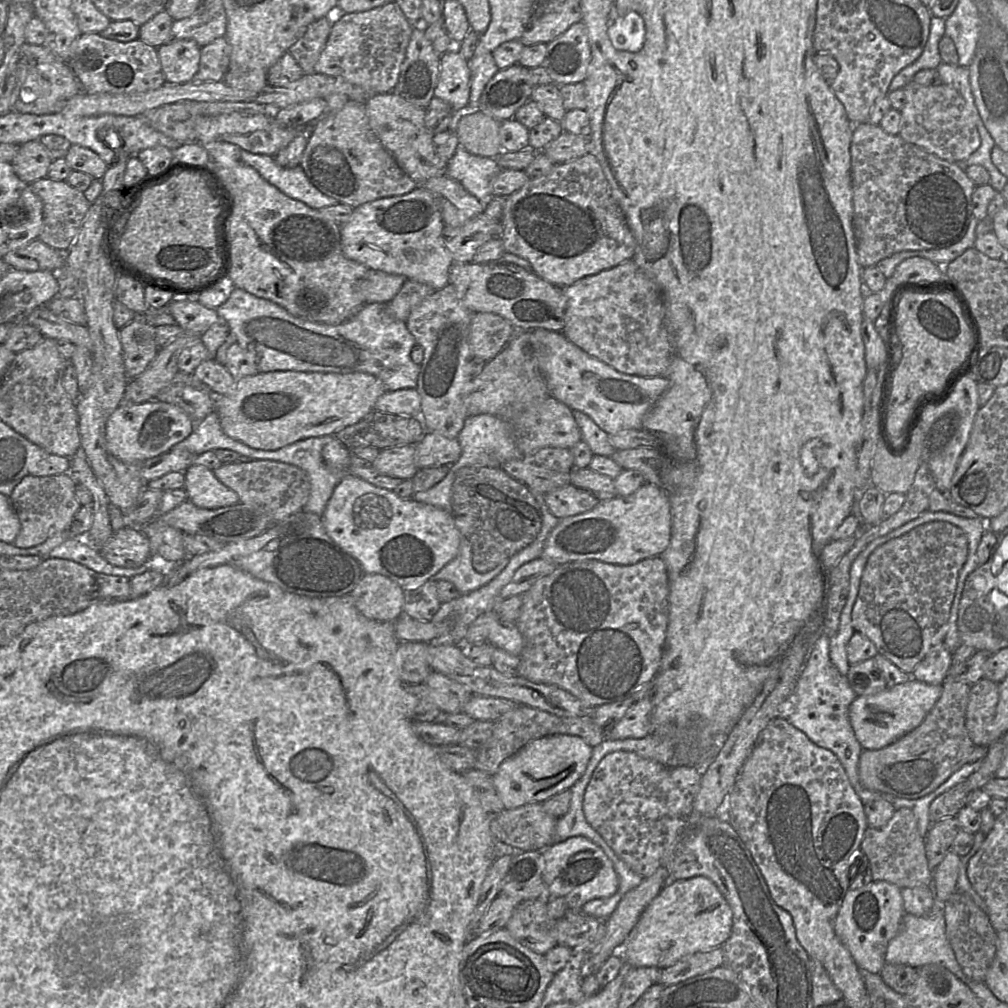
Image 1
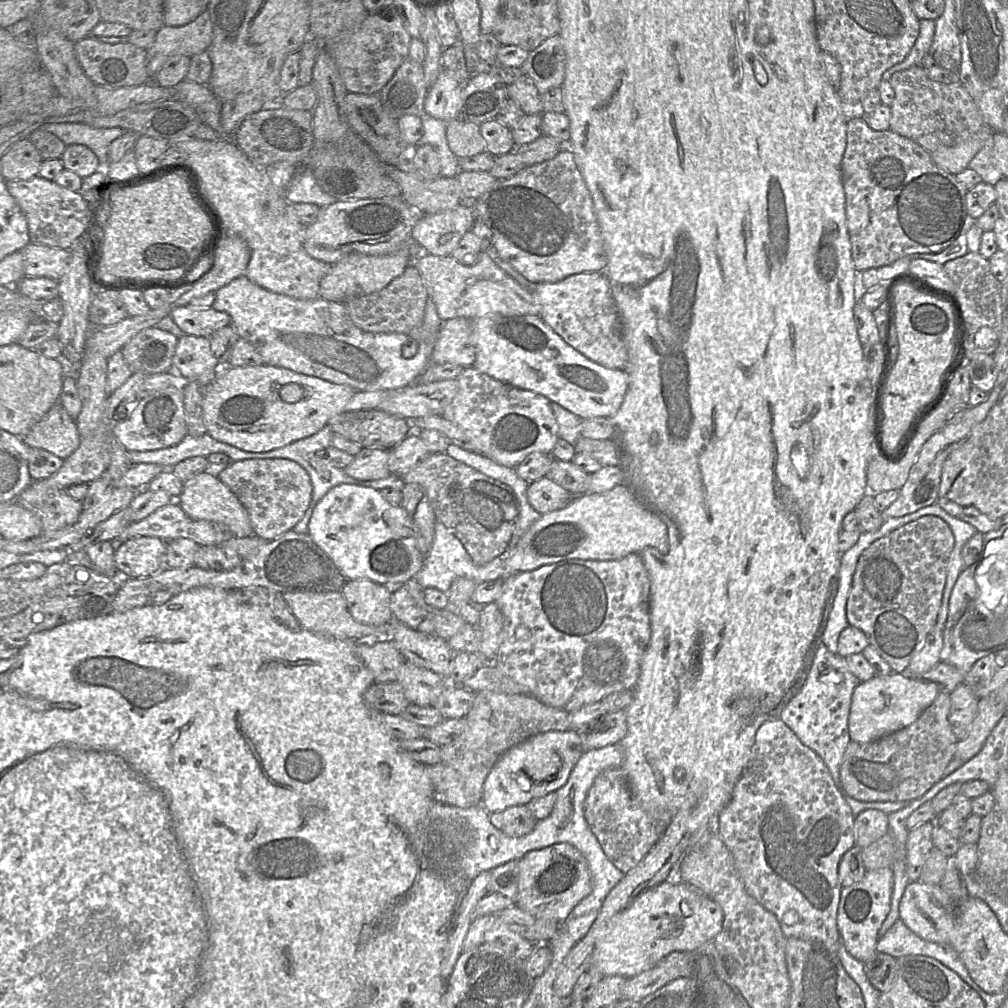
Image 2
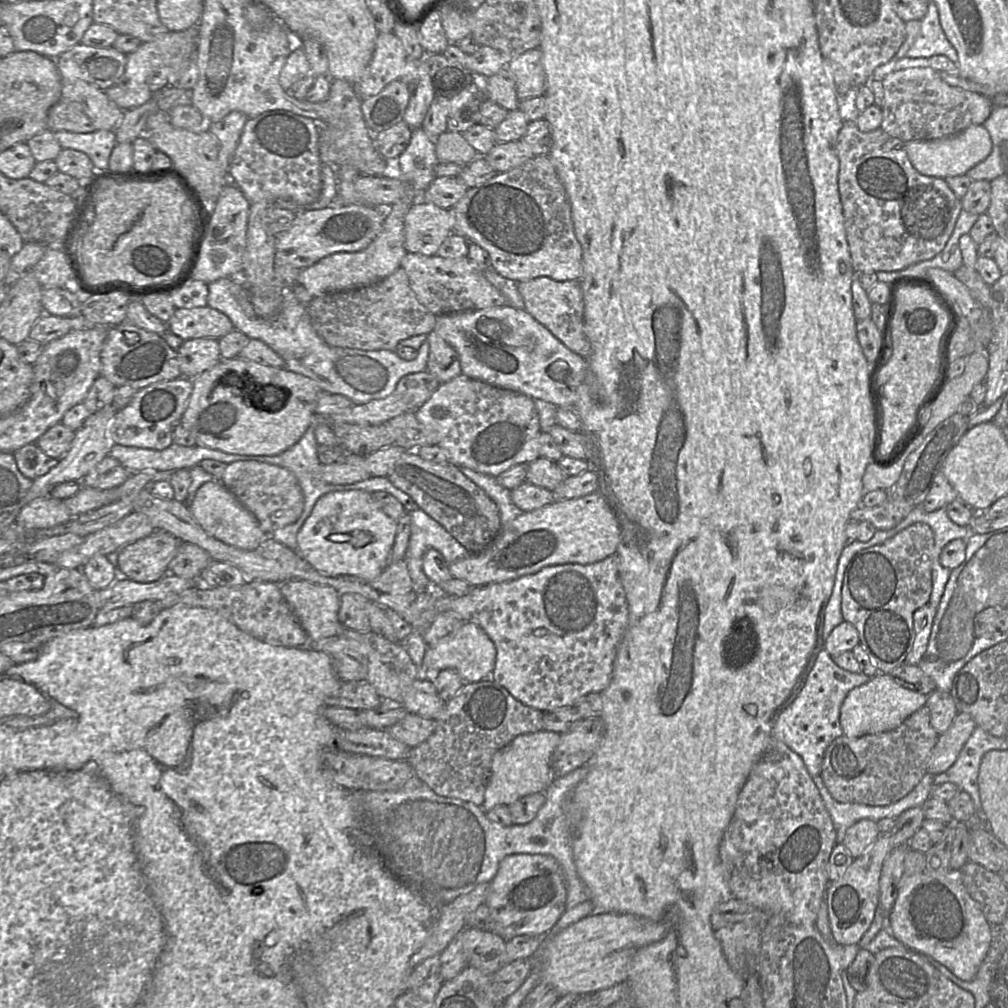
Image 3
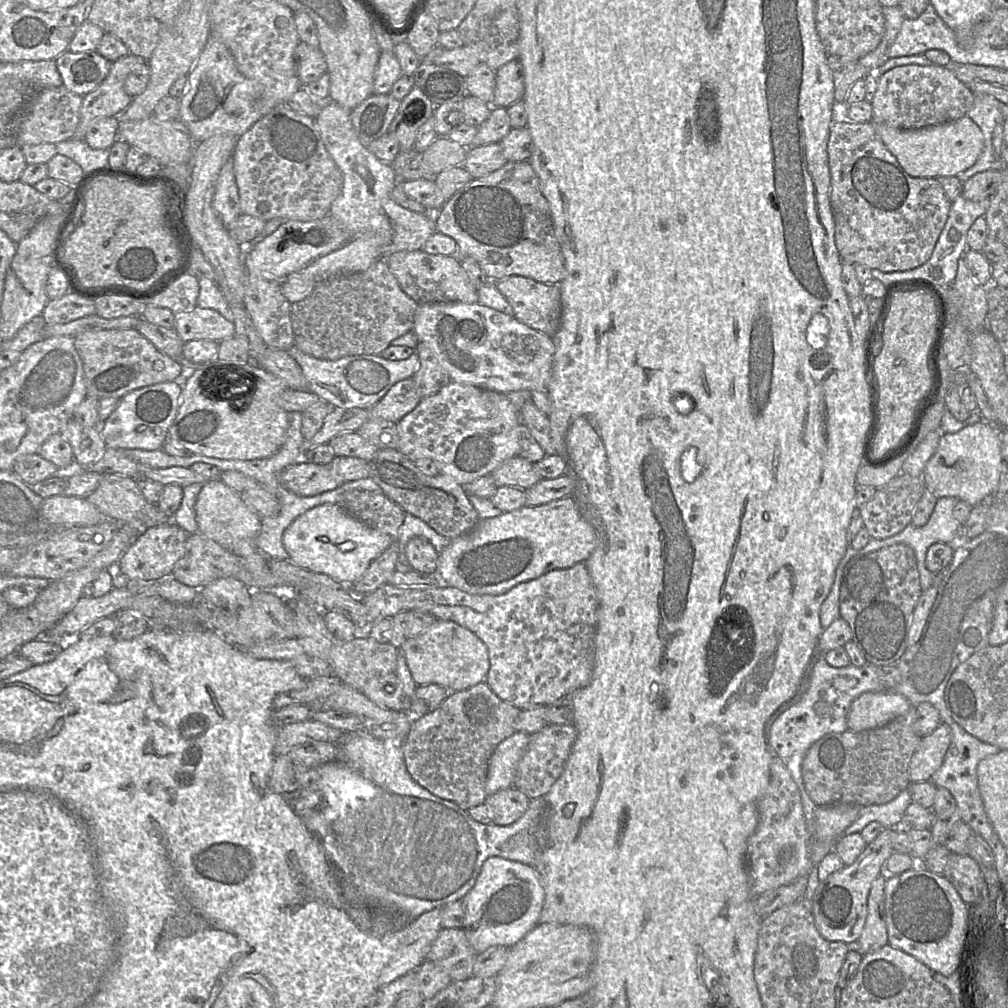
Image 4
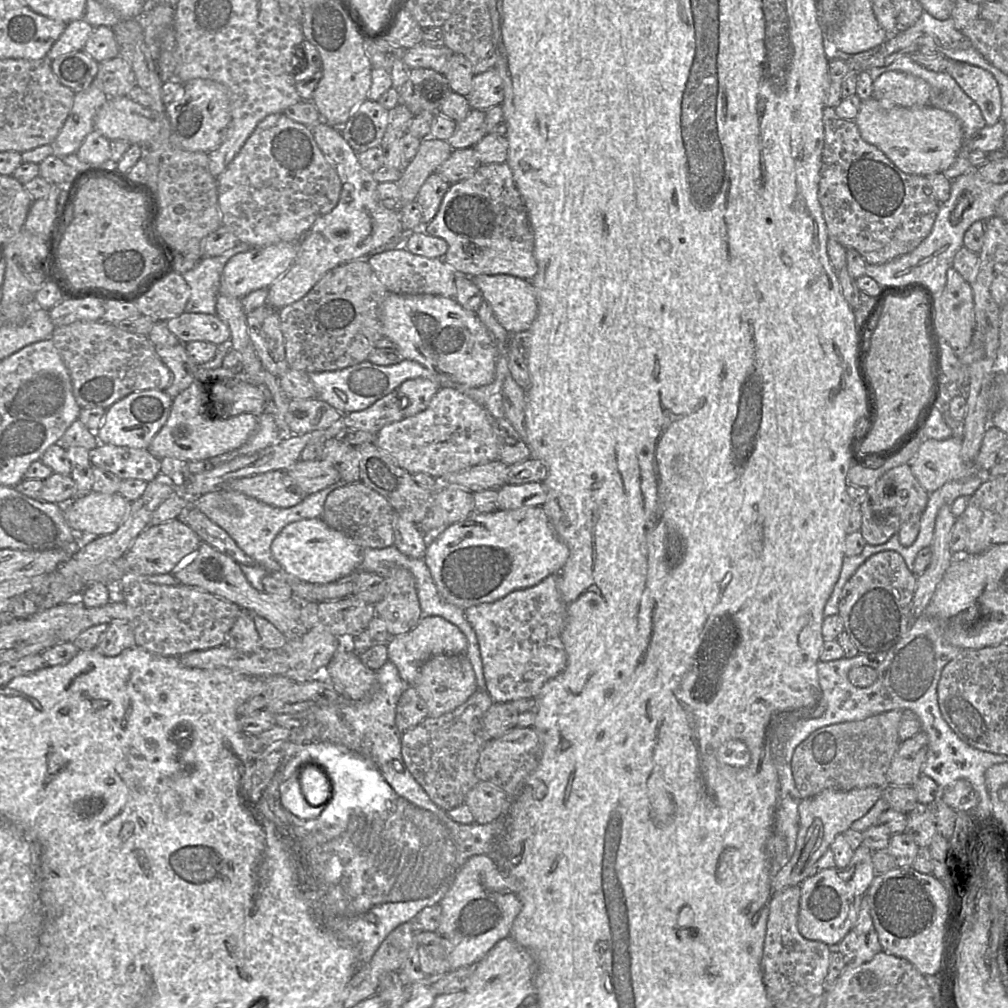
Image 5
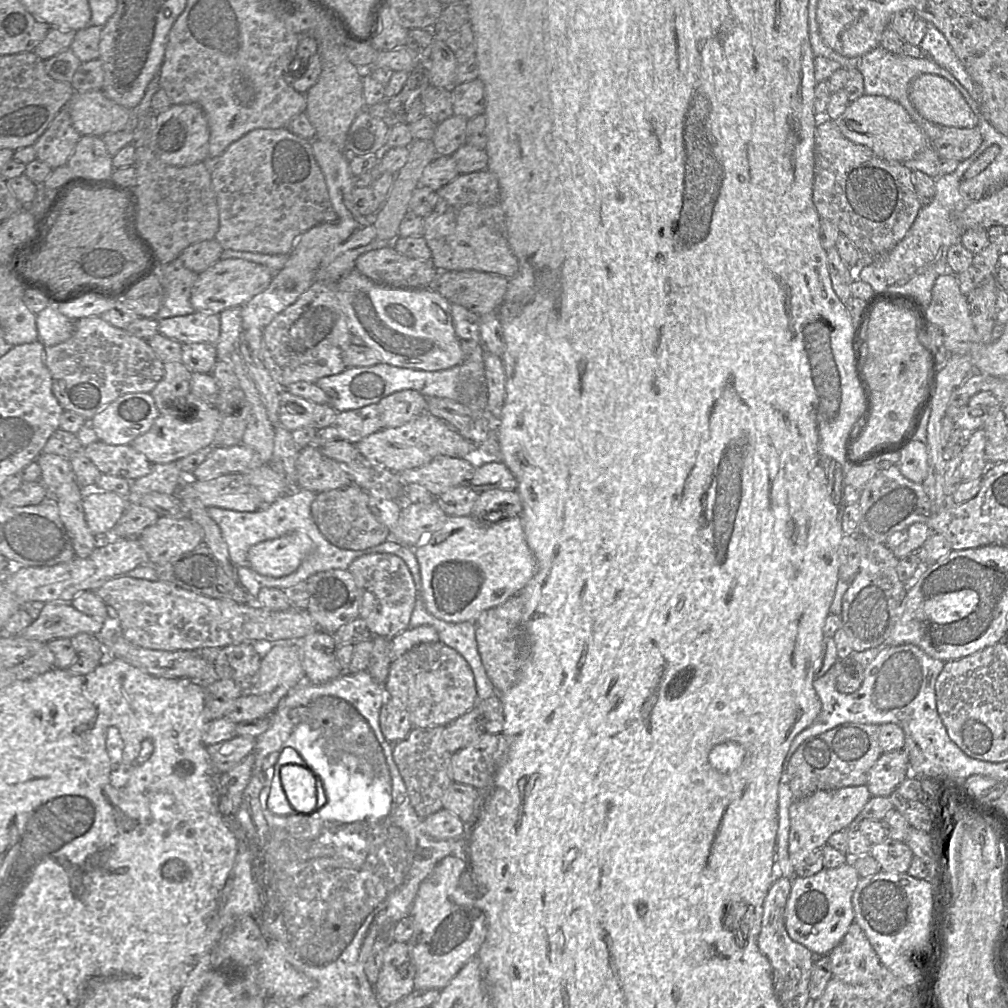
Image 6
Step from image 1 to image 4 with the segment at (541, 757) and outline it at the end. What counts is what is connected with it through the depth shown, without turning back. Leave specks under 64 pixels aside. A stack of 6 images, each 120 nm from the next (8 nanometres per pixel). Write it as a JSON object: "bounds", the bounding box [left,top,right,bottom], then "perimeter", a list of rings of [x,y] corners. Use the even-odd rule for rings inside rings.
{"bounds":[486,732,529,795],"perimeter":[[[515,732],[496,746],[488,762],[486,795],[513,787],[517,766],[526,751],[529,738],[527,733]]]}

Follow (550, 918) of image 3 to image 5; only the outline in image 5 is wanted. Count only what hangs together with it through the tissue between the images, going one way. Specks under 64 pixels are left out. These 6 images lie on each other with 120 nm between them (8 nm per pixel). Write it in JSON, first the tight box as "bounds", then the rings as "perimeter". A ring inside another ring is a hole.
{"bounds":[436,855,521,970],"perimeter":[[[488,855],[472,856],[464,863],[439,905],[442,913],[436,931],[445,940],[452,970],[477,963],[488,954],[497,942],[507,938],[510,935],[512,924],[521,910],[521,901],[513,884]]]}

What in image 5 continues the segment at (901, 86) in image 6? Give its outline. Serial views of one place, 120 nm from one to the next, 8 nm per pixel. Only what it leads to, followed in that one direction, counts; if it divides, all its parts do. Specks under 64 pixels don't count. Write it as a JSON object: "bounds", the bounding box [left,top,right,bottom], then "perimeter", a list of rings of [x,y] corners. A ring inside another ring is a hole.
{"bounds":[867,54,987,141],"perimeter":[[[910,54],[900,56],[887,66],[870,68],[867,70],[873,80],[873,83],[881,74],[888,71],[904,72],[925,80],[931,86],[929,105],[950,112],[960,120],[964,134],[964,141],[971,139],[974,134],[976,134],[979,130],[987,125],[978,105],[961,89],[958,83],[946,72],[934,72],[926,69],[918,63],[914,62],[911,59]]]}

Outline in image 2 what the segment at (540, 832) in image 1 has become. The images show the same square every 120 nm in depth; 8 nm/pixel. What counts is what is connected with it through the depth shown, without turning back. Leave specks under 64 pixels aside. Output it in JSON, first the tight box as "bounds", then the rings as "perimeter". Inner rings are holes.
{"bounds":[489,805,538,837],"perimeter":[[[517,805],[489,813],[489,821],[505,835],[521,837],[530,833],[538,820],[525,805]]]}

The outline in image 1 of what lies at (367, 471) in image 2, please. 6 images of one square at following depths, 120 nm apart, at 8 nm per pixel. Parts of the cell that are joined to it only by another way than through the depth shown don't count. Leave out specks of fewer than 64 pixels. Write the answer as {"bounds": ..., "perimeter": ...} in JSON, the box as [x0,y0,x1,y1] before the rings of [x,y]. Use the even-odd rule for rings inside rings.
{"bounds":[371,445,419,480],"perimeter":[[[414,445],[386,448],[380,451],[371,465],[381,474],[402,480],[412,479],[419,470],[415,455]]]}

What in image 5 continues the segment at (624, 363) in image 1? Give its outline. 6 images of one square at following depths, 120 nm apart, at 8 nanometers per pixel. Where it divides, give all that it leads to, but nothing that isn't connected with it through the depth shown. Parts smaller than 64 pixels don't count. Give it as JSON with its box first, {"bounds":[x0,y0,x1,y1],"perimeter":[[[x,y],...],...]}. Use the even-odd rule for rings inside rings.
{"bounds":[470,274,537,333],"perimeter":[[[507,274],[470,276],[499,324],[509,333],[526,331],[534,321],[537,300],[530,281]]]}

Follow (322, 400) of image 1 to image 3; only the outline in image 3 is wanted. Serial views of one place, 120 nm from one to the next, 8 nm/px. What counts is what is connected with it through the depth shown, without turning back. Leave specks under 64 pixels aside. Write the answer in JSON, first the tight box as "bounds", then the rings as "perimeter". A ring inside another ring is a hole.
{"bounds":[180,357,324,456],"perimeter":[[[238,357],[222,359],[192,382],[193,391],[180,423],[192,433],[196,445],[237,455],[272,456],[293,446],[310,426],[317,398],[324,392],[302,374]]]}

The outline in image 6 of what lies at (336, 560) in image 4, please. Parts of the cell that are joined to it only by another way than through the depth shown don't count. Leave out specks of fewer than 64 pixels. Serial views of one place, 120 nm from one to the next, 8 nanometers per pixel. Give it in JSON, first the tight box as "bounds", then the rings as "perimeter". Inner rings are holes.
{"bounds":[247,531,313,578],"perimeter":[[[302,531],[285,534],[253,545],[247,554],[250,568],[258,574],[280,578],[293,573],[313,549],[313,541]]]}

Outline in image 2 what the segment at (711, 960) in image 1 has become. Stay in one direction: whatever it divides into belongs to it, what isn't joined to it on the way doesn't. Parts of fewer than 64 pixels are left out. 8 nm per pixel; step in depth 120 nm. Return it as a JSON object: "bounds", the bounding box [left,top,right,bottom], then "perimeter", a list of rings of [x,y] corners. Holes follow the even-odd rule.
{"bounds":[621,952,694,1001],"perimeter":[[[673,952],[653,968],[628,978],[621,988],[621,1000],[641,1001],[670,982],[694,974],[694,954]]]}

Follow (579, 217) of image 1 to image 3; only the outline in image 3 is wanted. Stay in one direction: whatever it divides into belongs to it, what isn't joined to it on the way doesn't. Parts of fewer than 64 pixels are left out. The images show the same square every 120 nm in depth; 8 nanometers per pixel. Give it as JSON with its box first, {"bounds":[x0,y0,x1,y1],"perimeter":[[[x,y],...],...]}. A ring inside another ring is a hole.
{"bounds":[449,154,583,282],"perimeter":[[[547,154],[534,156],[525,163],[509,171],[498,173],[480,185],[470,187],[465,195],[449,208],[455,218],[453,233],[463,236],[468,242],[476,243],[485,249],[490,257],[490,266],[505,278],[516,282],[546,276],[556,281],[579,280],[583,273],[582,247],[578,241],[572,219],[571,205],[565,187],[558,177],[556,169]]]}

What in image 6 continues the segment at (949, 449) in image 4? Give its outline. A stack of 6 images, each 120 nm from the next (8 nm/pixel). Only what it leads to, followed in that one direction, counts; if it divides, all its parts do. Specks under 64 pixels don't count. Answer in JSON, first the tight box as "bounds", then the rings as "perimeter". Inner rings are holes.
{"bounds":[898,438,927,484],"perimeter":[[[910,438],[902,451],[898,468],[901,474],[912,482],[922,484],[927,477],[927,446],[925,443]]]}

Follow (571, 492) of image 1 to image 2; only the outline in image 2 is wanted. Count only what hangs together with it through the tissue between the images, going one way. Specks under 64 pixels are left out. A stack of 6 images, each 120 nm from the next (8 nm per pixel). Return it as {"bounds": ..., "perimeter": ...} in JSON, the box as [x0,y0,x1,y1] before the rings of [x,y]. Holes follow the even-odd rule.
{"bounds":[526,477,574,515],"perimeter":[[[547,477],[530,482],[526,496],[531,507],[541,515],[566,507],[574,497]]]}

